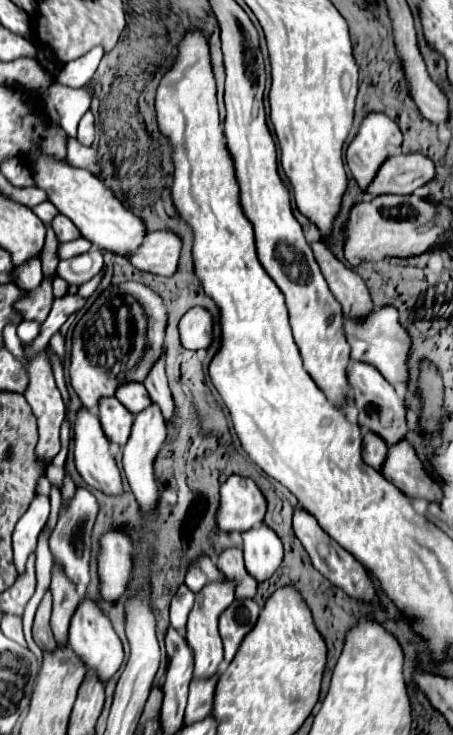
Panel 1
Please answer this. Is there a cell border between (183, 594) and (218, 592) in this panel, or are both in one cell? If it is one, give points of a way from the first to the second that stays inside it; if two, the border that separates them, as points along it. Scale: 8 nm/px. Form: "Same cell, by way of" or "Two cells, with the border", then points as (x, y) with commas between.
Two cells, with the border (185, 636), (187, 620), (190, 611), (192, 610), (192, 607), (195, 603), (195, 594)

